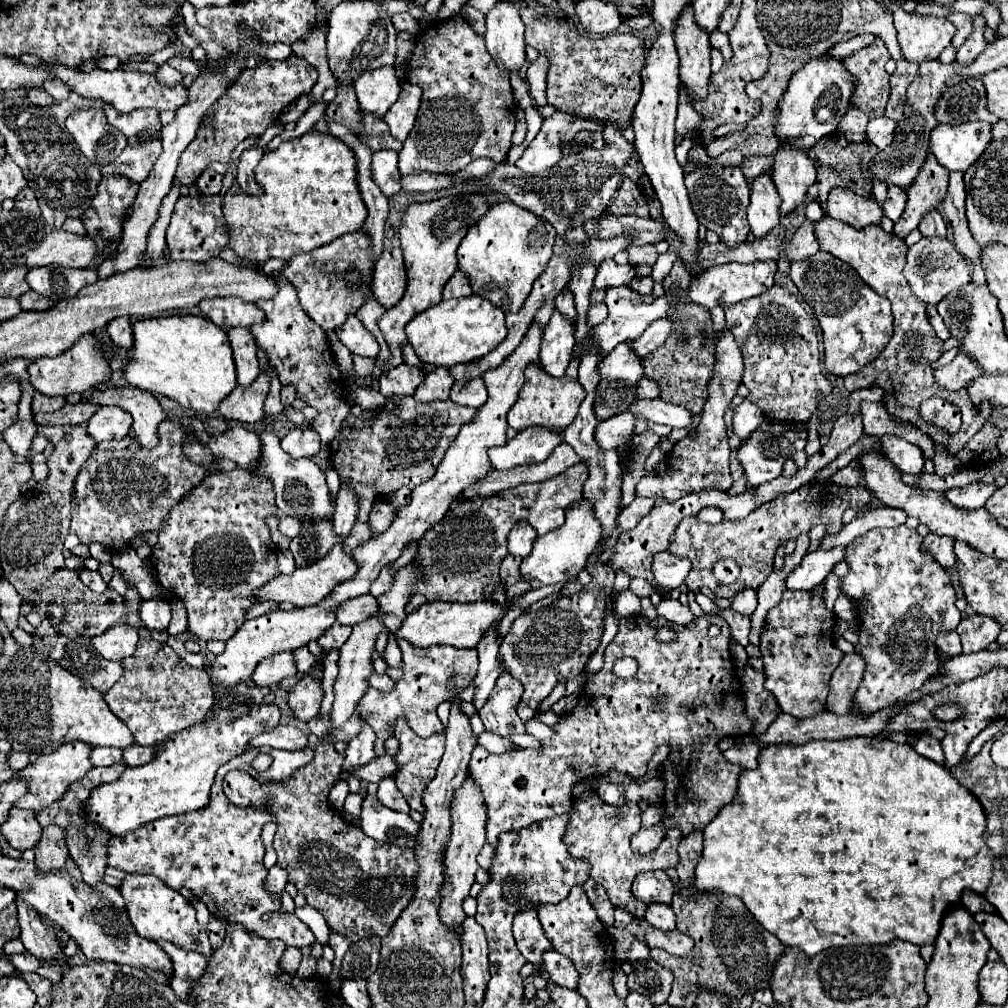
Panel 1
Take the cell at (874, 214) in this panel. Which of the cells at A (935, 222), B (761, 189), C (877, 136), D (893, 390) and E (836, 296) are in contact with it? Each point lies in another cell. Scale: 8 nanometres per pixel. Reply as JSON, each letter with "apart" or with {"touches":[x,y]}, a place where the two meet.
{"A":"apart","B":"apart","C":"apart","D":{"touches":[850,224]},"E":"apart"}

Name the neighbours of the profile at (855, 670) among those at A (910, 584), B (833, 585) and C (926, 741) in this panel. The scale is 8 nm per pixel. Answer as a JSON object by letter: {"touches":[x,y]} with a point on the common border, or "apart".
{"A":{"touches":[861,677]},"B":"apart","C":"apart"}

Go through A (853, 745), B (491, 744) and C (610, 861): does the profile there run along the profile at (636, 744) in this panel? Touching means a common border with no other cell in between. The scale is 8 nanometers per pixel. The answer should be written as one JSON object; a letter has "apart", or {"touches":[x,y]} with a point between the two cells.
{"A":{"touches":[727,803]},"B":{"touches":[496,754]},"C":{"touches":[664,785]}}

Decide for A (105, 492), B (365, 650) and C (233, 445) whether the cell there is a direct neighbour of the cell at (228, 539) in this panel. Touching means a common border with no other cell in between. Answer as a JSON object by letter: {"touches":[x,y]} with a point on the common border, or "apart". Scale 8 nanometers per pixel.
{"A":{"touches":[173,507]},"B":"apart","C":{"touches":[245,468]}}

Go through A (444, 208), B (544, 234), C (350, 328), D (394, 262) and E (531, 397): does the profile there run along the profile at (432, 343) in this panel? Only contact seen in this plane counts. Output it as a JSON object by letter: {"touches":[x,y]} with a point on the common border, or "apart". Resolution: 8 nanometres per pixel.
{"A":{"touches":[415,316]},"B":{"touches":[490,300]},"C":"apart","D":"apart","E":"apart"}

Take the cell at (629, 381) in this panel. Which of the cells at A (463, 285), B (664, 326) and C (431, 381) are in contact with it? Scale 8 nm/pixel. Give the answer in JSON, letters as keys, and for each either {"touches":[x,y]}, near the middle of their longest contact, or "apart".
{"A":"apart","B":{"touches":[633,351]},"C":"apart"}

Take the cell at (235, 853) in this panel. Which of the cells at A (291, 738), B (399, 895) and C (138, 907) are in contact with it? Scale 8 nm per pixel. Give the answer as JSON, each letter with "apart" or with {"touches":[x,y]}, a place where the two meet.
{"A":{"touches":[290,750]},"B":{"touches":[260,781]},"C":{"touches":[155,876]}}

